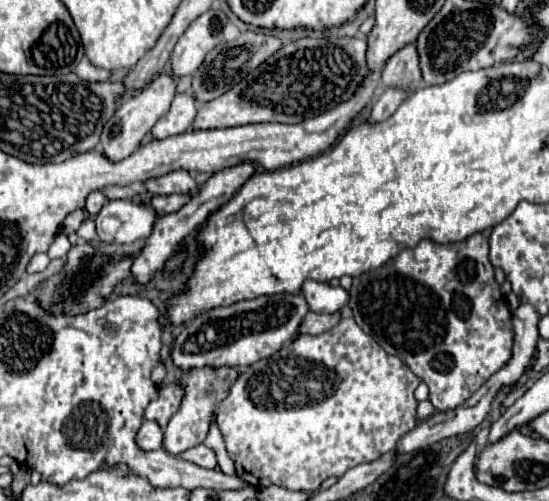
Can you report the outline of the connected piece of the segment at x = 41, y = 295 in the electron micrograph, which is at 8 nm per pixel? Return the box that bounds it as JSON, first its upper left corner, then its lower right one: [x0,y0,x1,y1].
[37,239,139,315]

